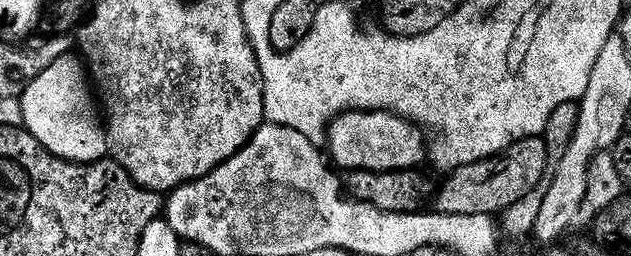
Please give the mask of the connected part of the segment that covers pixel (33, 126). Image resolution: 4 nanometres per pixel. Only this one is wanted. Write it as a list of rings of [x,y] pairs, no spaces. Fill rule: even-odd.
[[[71,54],[59,56],[25,86],[19,97],[22,118],[24,119],[22,127],[31,136],[38,138],[38,142],[50,154],[75,164],[92,164],[109,155],[108,134],[105,121],[102,119],[101,109],[98,107],[97,97],[94,95],[93,85],[90,83],[90,73],[85,61],[79,55],[76,56],[71,56]]]

